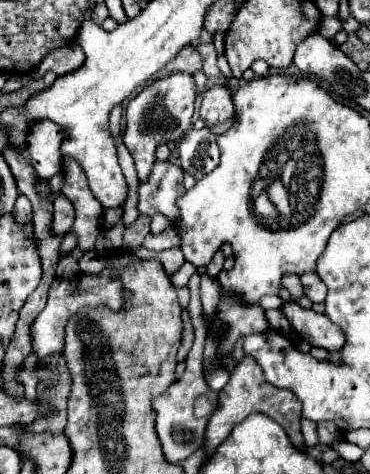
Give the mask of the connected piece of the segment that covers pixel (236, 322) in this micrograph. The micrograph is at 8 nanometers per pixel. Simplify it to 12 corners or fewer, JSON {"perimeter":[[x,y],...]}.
{"perimeter":[[224,291],[214,319],[228,323],[220,345],[224,359],[238,337],[266,333],[260,305],[246,305]]}

